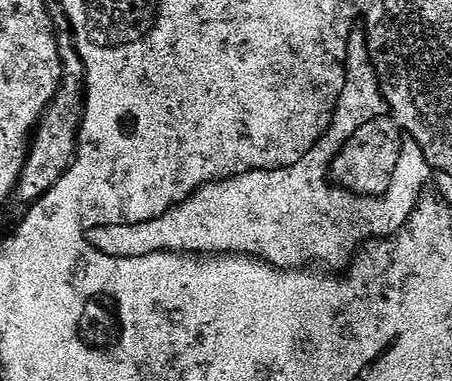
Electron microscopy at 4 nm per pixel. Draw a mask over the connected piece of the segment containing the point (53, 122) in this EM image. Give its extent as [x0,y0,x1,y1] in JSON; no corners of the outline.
[16,49,86,205]

